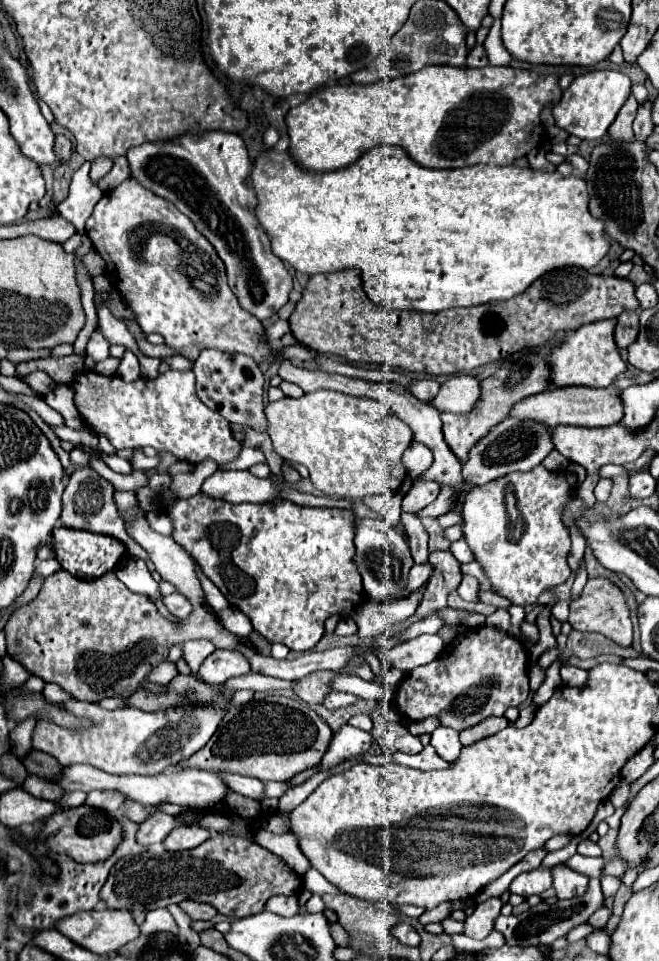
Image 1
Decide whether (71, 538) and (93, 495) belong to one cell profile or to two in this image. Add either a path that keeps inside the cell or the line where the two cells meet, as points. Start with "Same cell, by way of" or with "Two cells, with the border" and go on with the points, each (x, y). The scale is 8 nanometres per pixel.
Two cells, with the border (60, 524), (71, 529), (85, 530), (94, 534), (115, 538), (117, 541), (125, 544), (127, 555)

